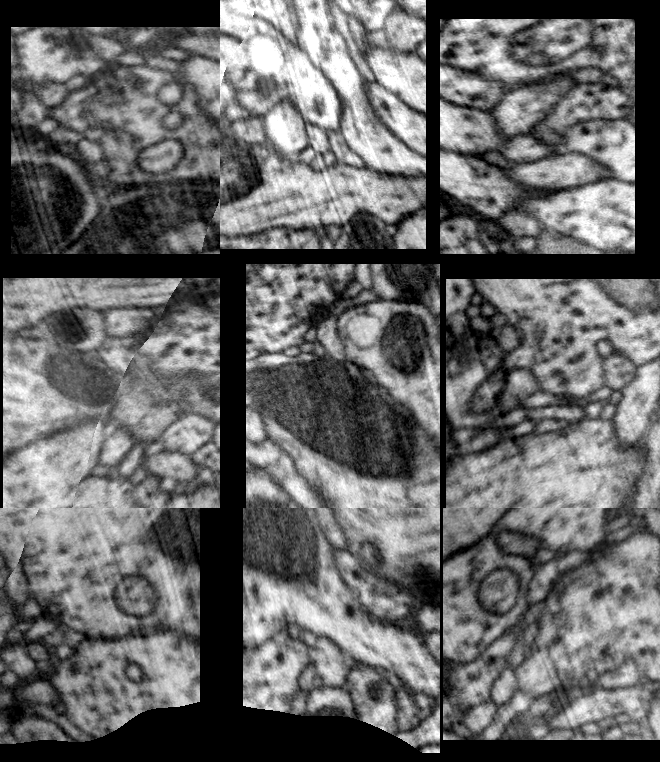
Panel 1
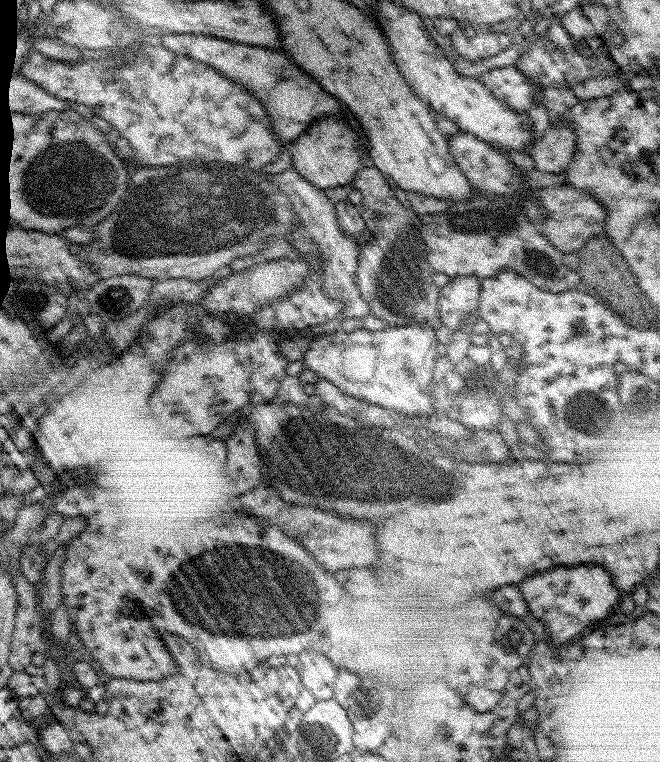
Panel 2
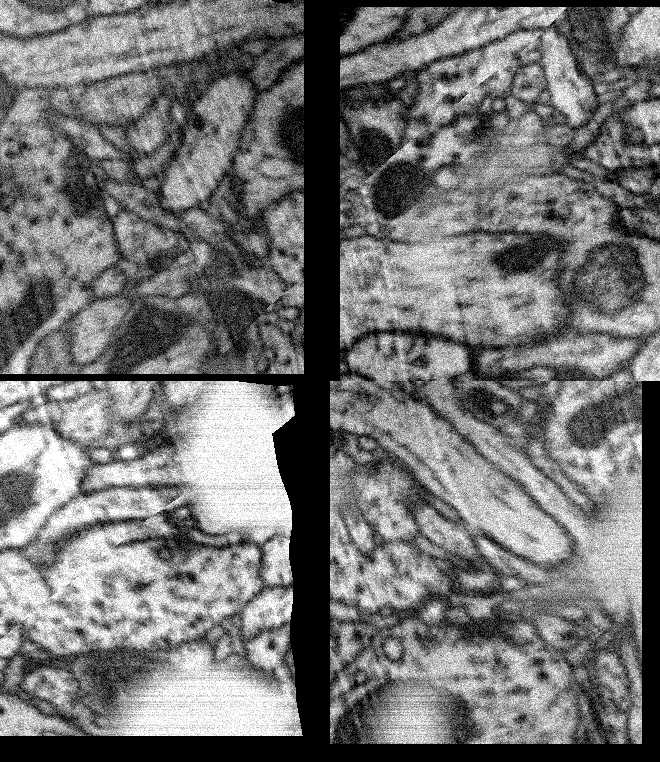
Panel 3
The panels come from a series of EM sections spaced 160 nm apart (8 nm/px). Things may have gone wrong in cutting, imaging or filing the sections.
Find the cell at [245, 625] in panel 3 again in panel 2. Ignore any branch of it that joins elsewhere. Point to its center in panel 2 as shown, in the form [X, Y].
[15, 94]

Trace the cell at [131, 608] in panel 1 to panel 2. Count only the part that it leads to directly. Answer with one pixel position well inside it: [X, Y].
[169, 733]

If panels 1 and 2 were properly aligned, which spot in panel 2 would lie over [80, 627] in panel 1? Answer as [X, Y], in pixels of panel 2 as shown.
[108, 672]

